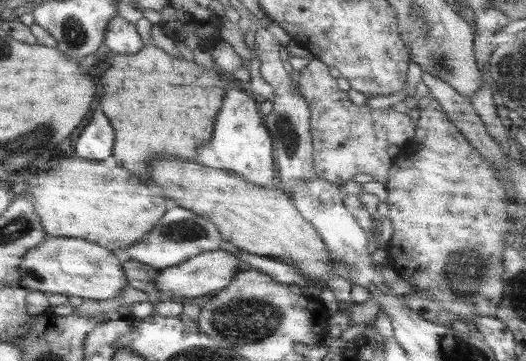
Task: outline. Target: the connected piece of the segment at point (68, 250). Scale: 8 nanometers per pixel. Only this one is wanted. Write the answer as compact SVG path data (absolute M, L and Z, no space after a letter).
M49 237L45 243L29 251L21 263L21 287L41 291L41 293L59 293L75 295L91 301L109 301L117 299L121 291L129 285L125 275L125 263L113 251L107 251L101 245L89 243L85 239L67 239L67 237Z

